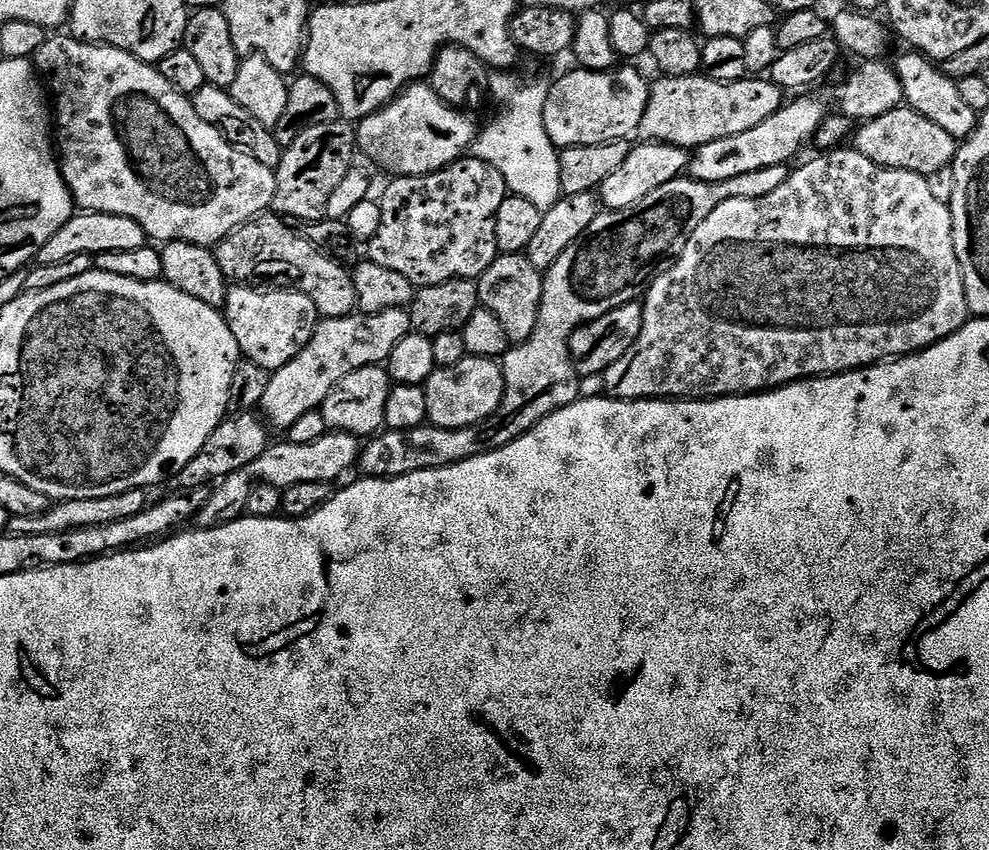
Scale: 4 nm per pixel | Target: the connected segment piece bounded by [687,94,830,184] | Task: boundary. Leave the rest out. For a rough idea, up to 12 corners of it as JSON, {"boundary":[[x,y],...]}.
{"boundary":[[789,99],[766,122],[695,149],[687,175],[707,184],[792,162],[830,112]]}

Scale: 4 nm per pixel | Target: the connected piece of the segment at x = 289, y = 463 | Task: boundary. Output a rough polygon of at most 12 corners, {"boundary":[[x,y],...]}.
{"boundary":[[329,430],[318,442],[269,443],[211,489],[194,517],[217,528],[248,512],[258,482],[332,484],[362,444]]}

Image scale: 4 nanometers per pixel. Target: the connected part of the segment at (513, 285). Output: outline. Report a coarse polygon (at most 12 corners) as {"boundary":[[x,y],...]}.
{"boundary":[[524,254],[478,278],[481,305],[509,345],[534,334],[544,278]]}

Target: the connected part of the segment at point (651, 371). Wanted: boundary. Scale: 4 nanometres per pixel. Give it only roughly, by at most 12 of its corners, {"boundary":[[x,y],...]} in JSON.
{"boundary":[[848,146],[722,202],[611,399],[710,400],[968,323],[952,209]]}

